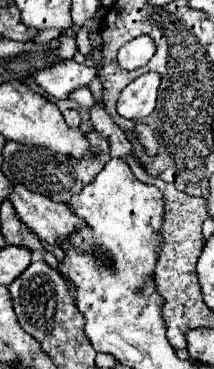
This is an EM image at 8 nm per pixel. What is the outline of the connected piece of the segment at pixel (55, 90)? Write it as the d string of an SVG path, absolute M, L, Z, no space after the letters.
M67 60L67 64L55 64L55 68L47 68L43 72L35 72L37 84L55 98L69 98L81 86L89 86L91 80L97 78L97 68L87 64L77 64Z

